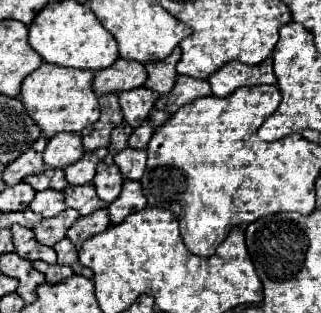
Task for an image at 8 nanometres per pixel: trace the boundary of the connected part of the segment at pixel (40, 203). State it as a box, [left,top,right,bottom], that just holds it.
[31,190,67,218]

